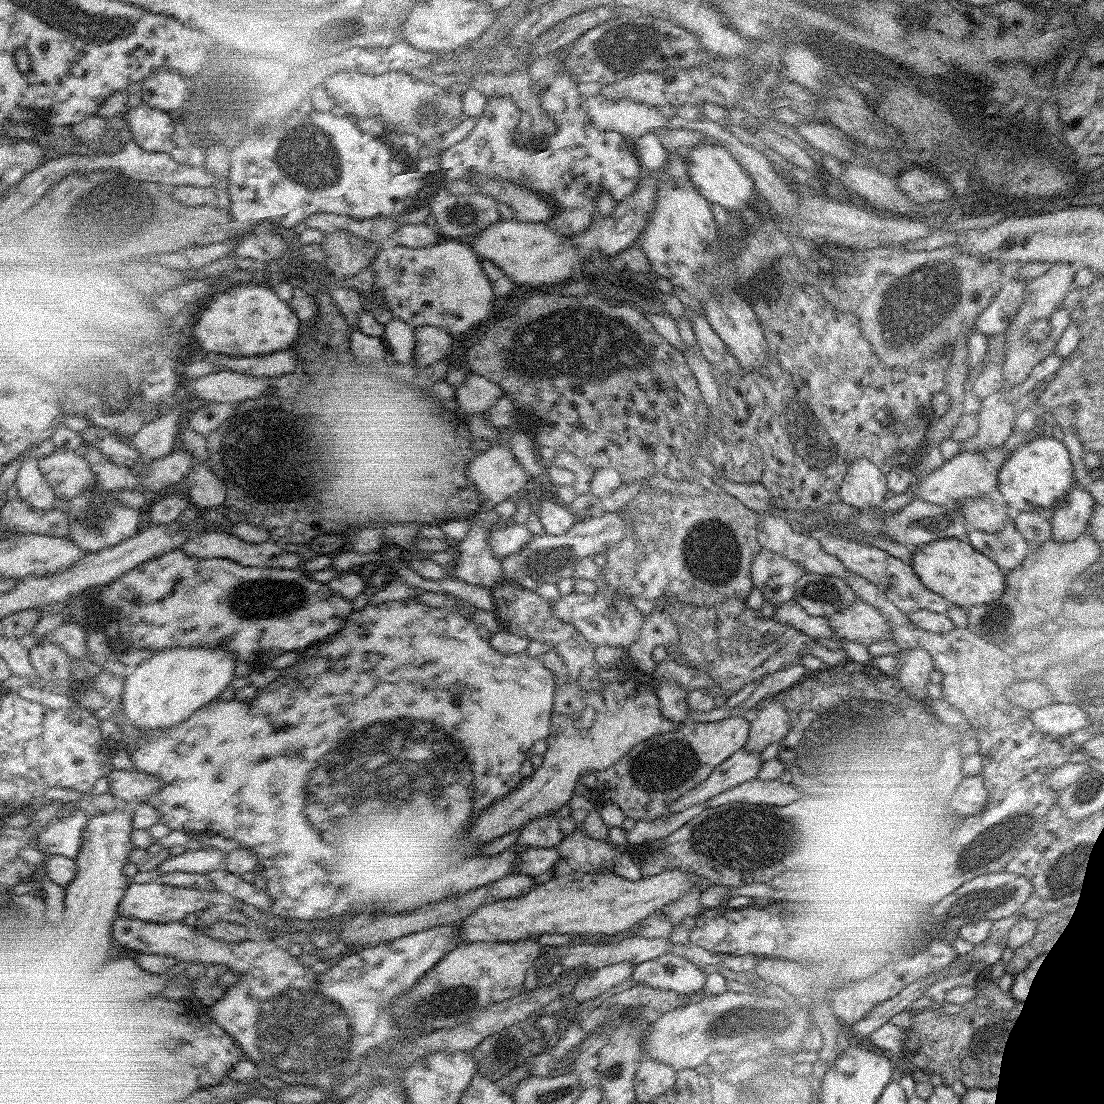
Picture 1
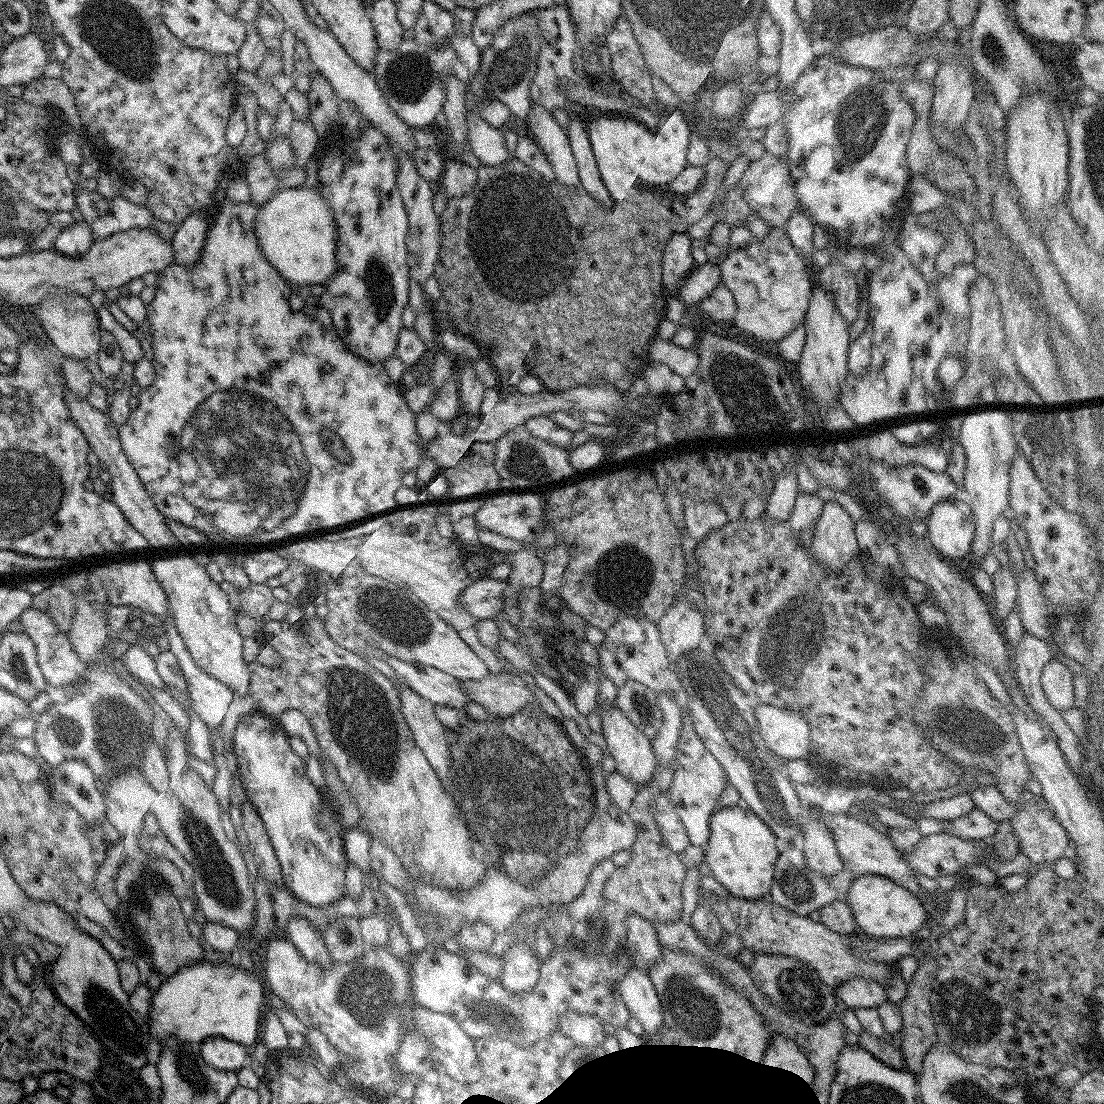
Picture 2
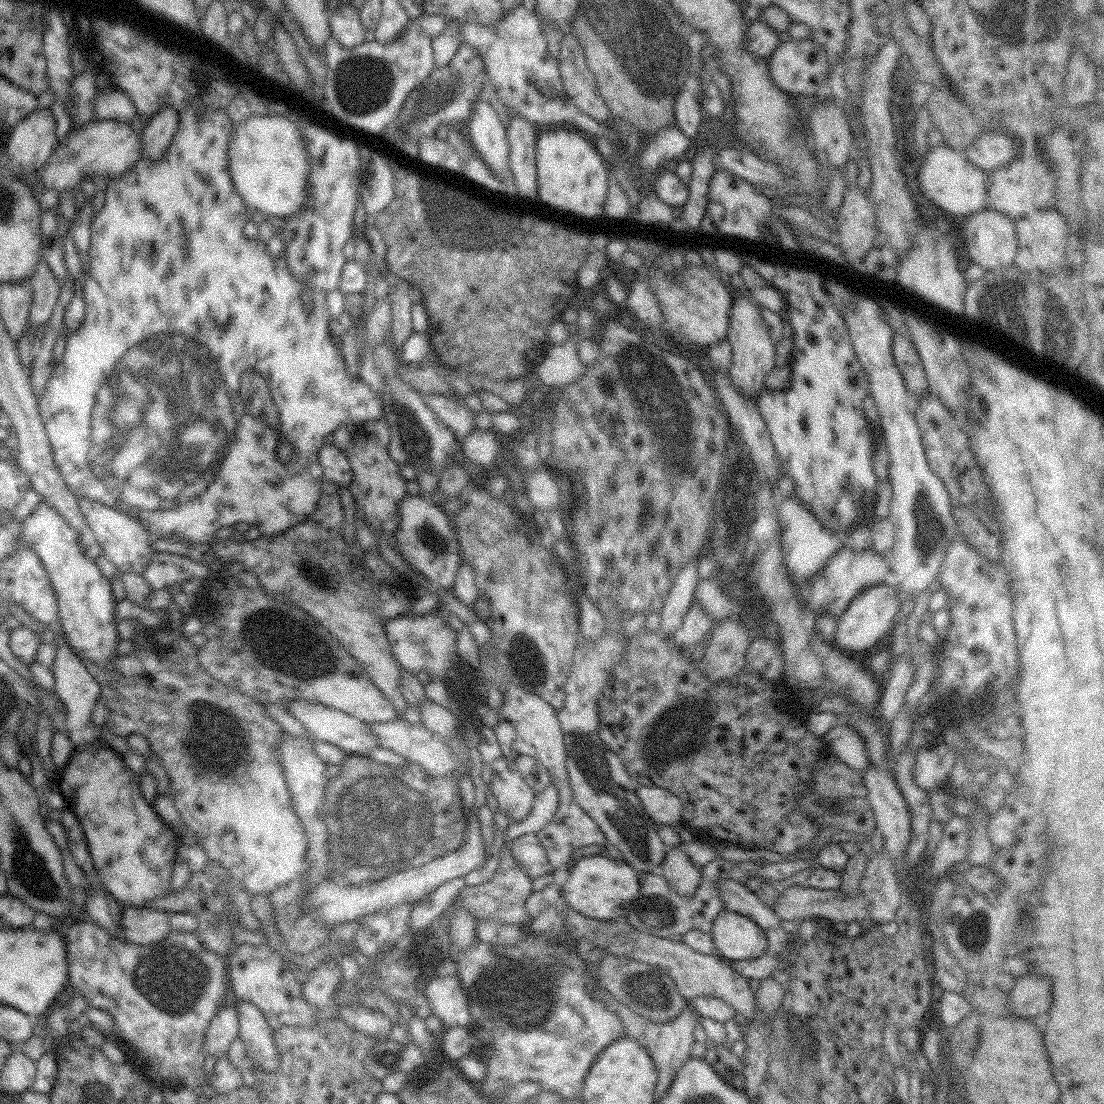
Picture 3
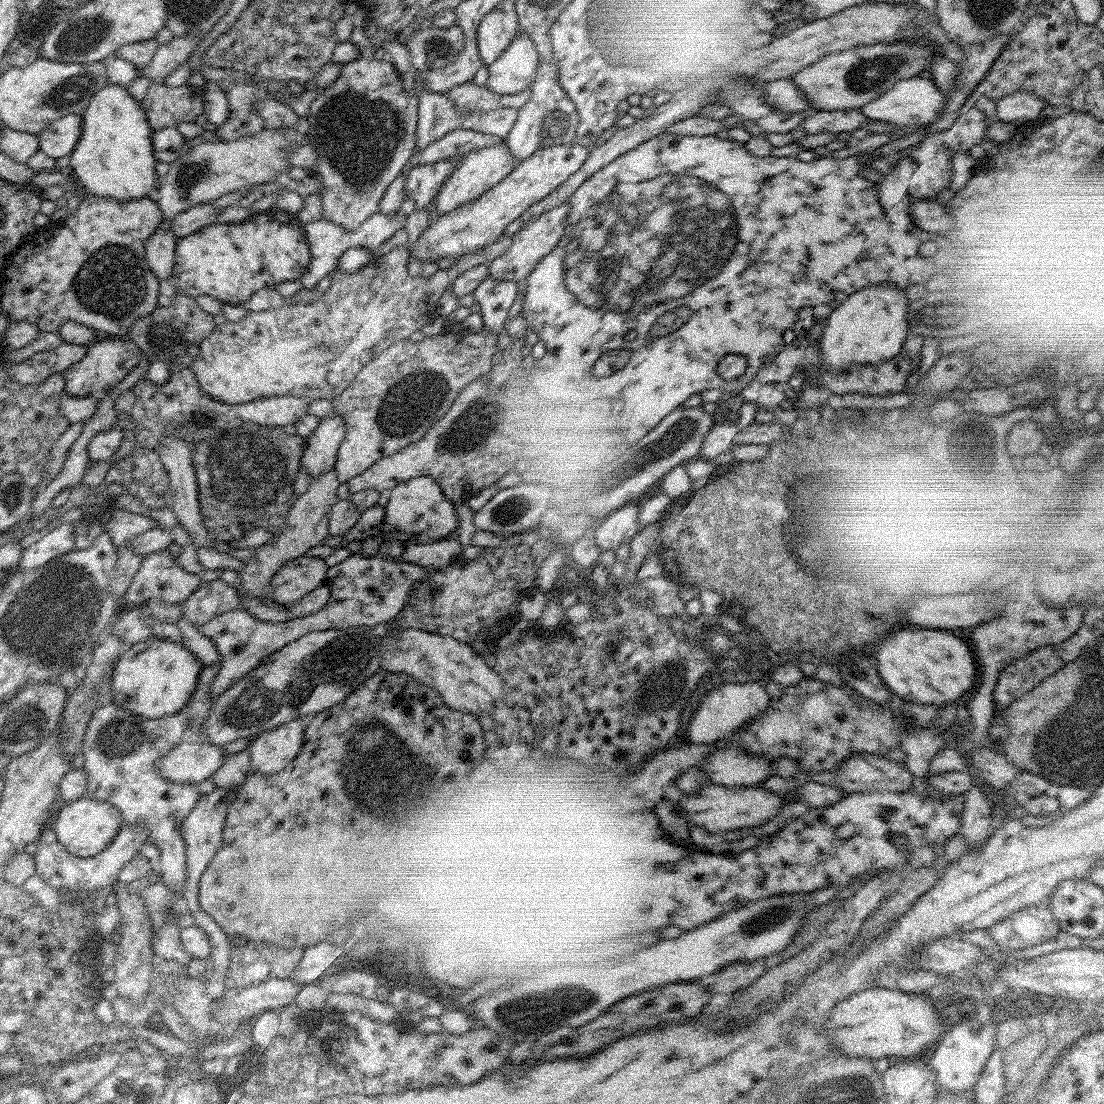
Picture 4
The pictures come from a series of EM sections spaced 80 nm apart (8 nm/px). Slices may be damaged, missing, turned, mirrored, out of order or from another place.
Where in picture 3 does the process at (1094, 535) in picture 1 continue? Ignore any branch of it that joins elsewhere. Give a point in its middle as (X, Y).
(706, 1006)

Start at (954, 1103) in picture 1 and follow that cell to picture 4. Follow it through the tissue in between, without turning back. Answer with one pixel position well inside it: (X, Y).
(19, 147)

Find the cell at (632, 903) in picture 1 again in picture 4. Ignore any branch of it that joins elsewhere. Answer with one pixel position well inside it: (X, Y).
(481, 223)

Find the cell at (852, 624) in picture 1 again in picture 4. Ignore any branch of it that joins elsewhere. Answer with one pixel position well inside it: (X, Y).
(299, 577)

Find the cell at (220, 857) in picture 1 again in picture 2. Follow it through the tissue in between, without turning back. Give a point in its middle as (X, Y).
(133, 350)

